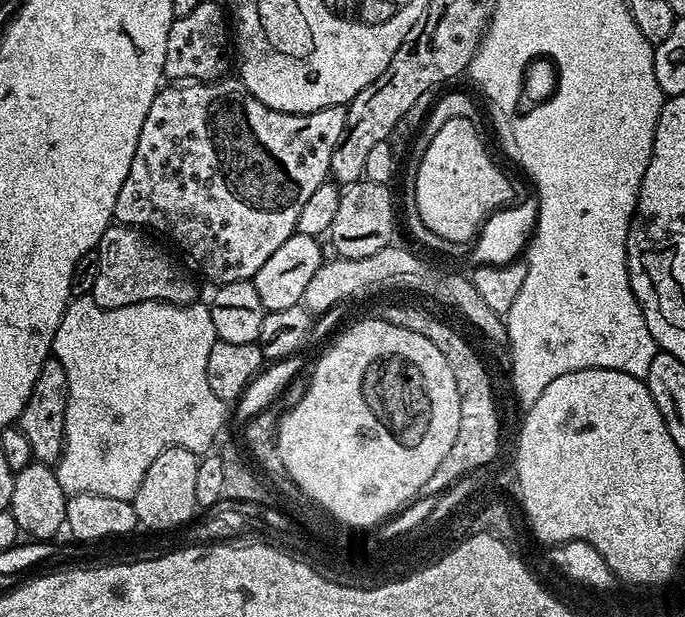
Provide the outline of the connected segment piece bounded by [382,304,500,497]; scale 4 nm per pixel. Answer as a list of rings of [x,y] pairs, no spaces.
[[[388,304],[382,312],[382,318],[394,326],[414,330],[414,334],[422,334],[422,338],[430,338],[430,342],[434,342],[434,346],[442,350],[442,358],[450,362],[450,371],[453,372],[454,382],[458,386],[458,402],[460,403],[458,438],[454,438],[454,446],[450,446],[450,454],[442,458],[438,470],[434,470],[430,482],[426,482],[423,491],[425,496],[439,497],[469,472],[491,465],[492,459],[500,452],[500,412],[496,409],[492,380],[488,377],[479,354],[450,325],[443,324],[438,317],[431,316],[426,309],[415,308],[412,304]]]

